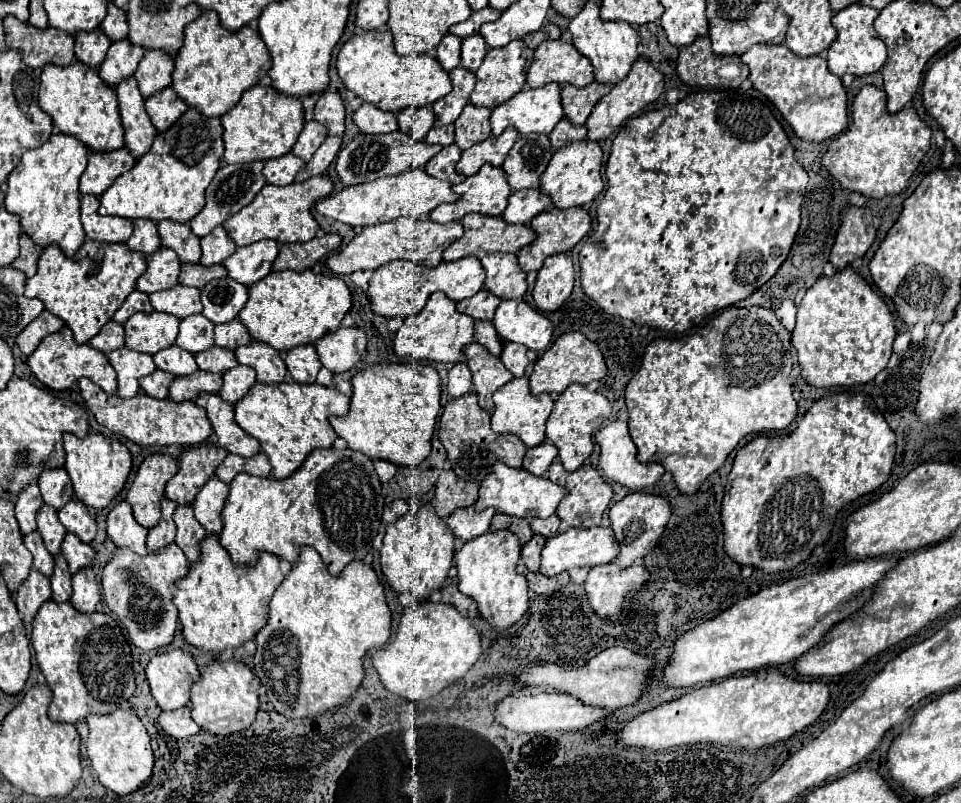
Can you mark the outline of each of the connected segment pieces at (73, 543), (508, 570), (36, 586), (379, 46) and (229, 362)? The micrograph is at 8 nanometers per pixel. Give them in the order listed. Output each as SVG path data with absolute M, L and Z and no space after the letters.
M73 532L65 534L61 554L67 560L71 574L75 574L75 570L81 570L81 568L89 566L93 562L93 556L95 556L93 548L89 544L85 544L85 542L79 542L79 538Z
M497 530L497 532L485 532L469 542L463 544L463 548L459 552L455 552L455 568L459 572L459 590L467 596L471 596L477 602L477 608L481 612L481 616L497 628L507 628L511 626L515 620L519 620L527 608L529 608L529 588L527 588L527 580L525 576L515 572L515 566L519 562L519 554L521 554L521 542L519 538L511 532L511 530Z
M31 570L15 594L15 604L21 616L33 616L39 606L51 598L51 582L45 574Z
M387 28L349 38L339 50L337 72L347 90L355 92L365 102L371 102L389 112L399 112L409 106L431 108L433 102L453 90L449 74L441 68L437 58L429 54L399 56L393 50L393 34Z
M213 346L209 350L203 350L203 352L197 352L195 354L195 360L197 360L197 366L205 372L225 372L233 366L237 366L237 358L233 354L233 350L227 350L227 348L219 348L219 346Z

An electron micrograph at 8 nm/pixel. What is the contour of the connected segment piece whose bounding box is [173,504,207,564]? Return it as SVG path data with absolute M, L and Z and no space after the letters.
M177 504L173 512L173 520L177 524L177 538L175 544L185 552L187 560L193 564L199 560L199 542L207 534L203 526L195 520L191 506Z

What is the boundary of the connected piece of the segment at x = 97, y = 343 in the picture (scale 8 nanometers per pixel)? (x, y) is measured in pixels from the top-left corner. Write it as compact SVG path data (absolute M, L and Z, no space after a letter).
M109 320L101 330L99 334L95 334L89 344L105 354L109 354L111 350L115 348L123 348L125 346L125 334L123 334L123 326L115 320Z

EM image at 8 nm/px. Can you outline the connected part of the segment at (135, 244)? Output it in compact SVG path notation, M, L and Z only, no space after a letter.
M139 218L133 222L135 230L131 238L127 240L127 246L131 250L143 252L143 254L153 254L161 246L161 238L157 234L157 224L149 222L147 218Z

